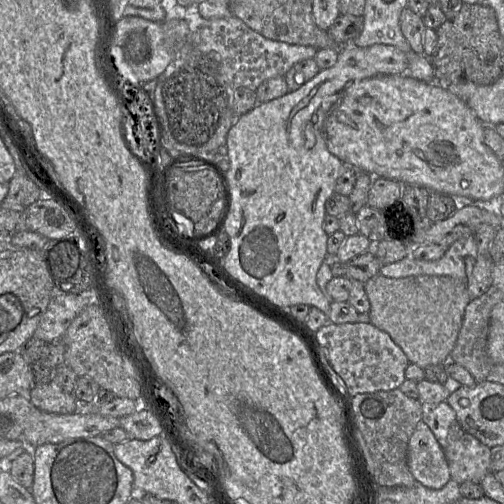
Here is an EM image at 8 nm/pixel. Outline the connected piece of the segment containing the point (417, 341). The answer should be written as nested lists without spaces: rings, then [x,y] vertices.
[[[378,274],[370,278],[364,288],[370,302],[370,323],[388,333],[410,363],[425,369],[448,362],[465,308],[471,301],[467,282],[449,276],[389,278]]]

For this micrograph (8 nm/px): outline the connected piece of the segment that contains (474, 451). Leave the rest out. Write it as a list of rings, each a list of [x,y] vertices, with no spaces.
[[[446,401],[422,403],[421,407],[422,421],[431,429],[443,450],[449,465],[451,479],[458,484],[464,482],[480,484],[485,476],[492,472],[491,448],[462,428],[455,411]]]

